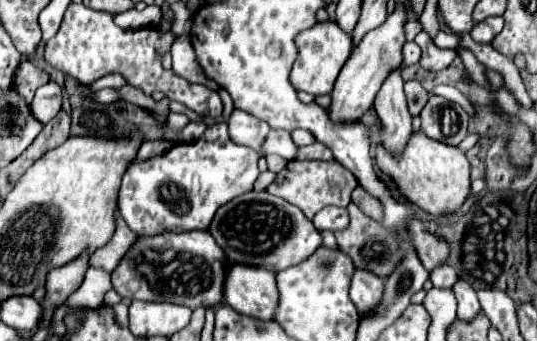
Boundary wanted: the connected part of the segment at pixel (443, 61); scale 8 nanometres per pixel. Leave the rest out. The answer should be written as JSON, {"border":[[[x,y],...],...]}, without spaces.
{"border":[[[425,31],[417,34],[415,42],[421,46],[422,52],[419,64],[421,64],[425,70],[431,70],[431,72],[443,70],[443,68],[447,68],[447,66],[453,62],[453,58],[455,58],[455,50],[441,50],[441,48],[437,48],[437,46],[433,44],[432,38]]]}

